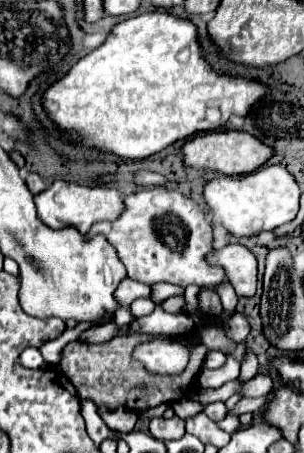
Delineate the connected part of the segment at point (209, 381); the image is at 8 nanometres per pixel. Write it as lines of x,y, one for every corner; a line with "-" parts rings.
228,356
226,366
218,368
218,370
202,368
194,382
196,382
196,386
202,386
202,388
220,388
222,384
226,384
230,380
236,380
238,374
240,374
240,364
234,362
234,358

